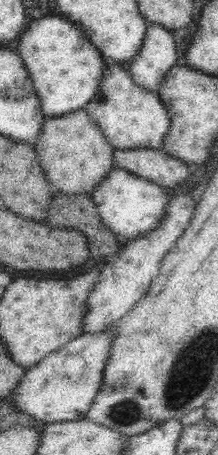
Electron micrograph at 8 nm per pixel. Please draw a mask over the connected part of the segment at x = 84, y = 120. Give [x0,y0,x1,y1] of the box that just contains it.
[32,108,117,197]

